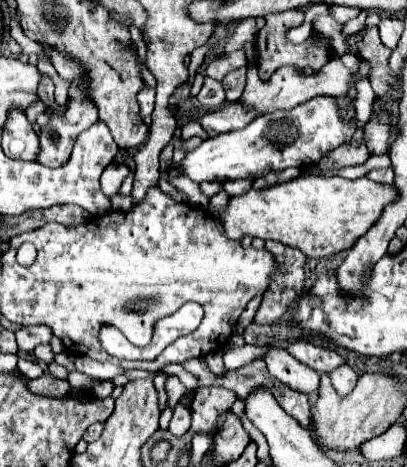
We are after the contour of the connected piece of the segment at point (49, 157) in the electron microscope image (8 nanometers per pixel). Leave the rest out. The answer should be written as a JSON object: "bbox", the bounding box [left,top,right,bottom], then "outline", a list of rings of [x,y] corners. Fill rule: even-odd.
{"bbox":[38,102,98,168],"outline":[[[68,102],[68,112],[64,116],[54,116],[52,122],[46,128],[42,128],[42,148],[40,148],[38,162],[48,166],[48,168],[64,166],[72,154],[72,148],[74,148],[78,134],[96,122],[98,122],[98,110],[94,104],[90,104],[90,102]]]}

